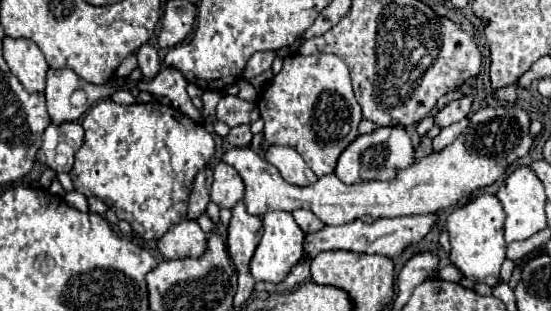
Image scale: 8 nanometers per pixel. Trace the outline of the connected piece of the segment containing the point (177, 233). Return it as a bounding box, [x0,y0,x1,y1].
[157,221,207,259]

